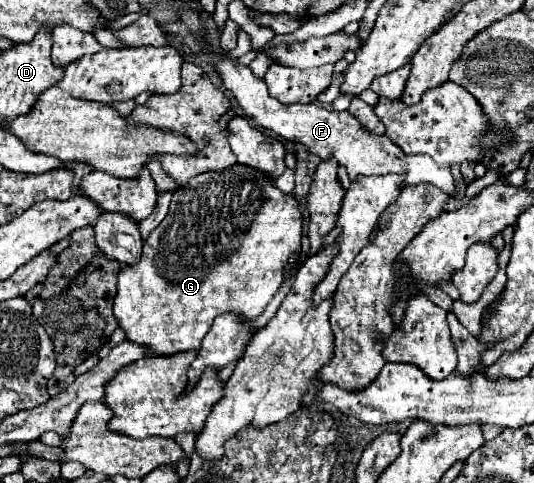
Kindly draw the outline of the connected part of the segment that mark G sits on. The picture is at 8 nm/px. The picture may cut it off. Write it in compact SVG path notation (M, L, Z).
M235 163L229 169L203 173L203 175L197 175L197 177L189 179L187 185L173 191L169 213L163 219L163 223L159 223L159 227L155 227L155 231L151 231L151 235L145 239L139 263L135 263L131 267L121 267L121 271L119 271L119 285L117 285L113 311L115 311L115 317L117 317L119 325L125 329L127 339L145 345L151 351L151 355L171 355L171 353L179 353L179 351L187 351L187 349L199 351L201 341L207 335L207 331L211 329L211 323L217 315L221 315L225 311L235 311L245 319L259 317L263 313L263 309L267 307L267 303L271 301L273 293L283 283L283 275L285 275L285 269L287 269L289 255L295 249L299 249L299 245L301 245L301 225L303 225L303 217L301 217L301 207L299 207L295 195L279 191L273 185L273 179L269 175L263 175L259 169L251 169L247 165Z

